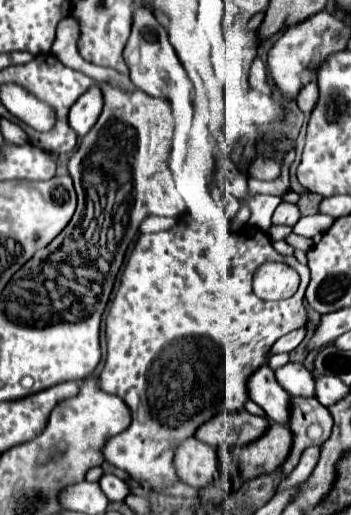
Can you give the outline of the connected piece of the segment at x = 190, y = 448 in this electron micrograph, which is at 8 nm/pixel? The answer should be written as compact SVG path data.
M194 437L184 439L176 447L176 455L172 463L174 463L178 479L196 489L208 485L218 475L216 447L208 447Z

